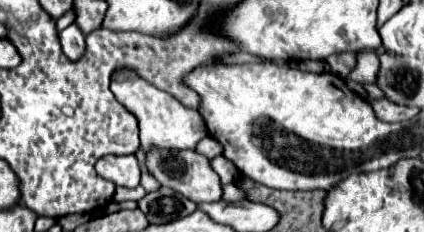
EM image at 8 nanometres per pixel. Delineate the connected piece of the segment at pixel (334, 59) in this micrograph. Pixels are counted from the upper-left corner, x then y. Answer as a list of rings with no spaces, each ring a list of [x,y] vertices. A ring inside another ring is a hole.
[[[336,53],[336,55],[330,55],[326,61],[334,75],[348,77],[356,67],[356,53]]]

